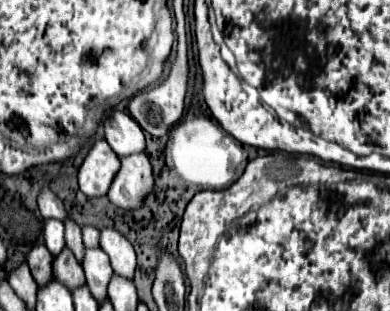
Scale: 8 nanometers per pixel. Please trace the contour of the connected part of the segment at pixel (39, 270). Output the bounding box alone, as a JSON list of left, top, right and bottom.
[26,244,52,286]

